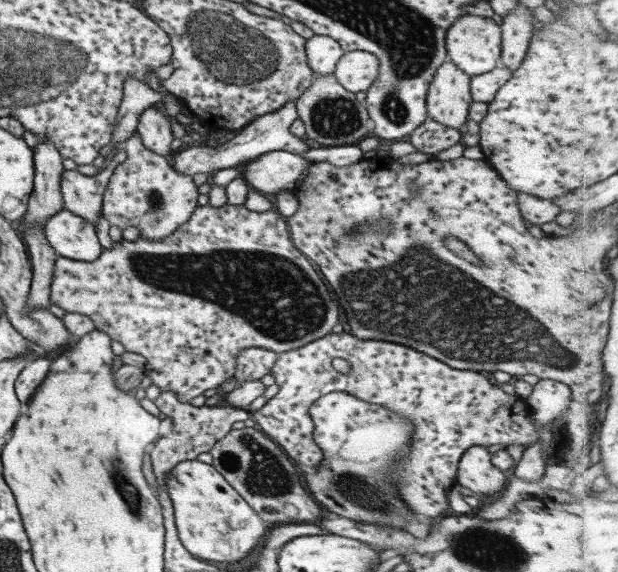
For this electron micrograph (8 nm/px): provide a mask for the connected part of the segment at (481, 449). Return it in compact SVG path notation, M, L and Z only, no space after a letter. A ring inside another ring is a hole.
M484 446L469 447L458 463L456 483L468 487L476 498L501 498L507 491L509 479L509 473L491 462L491 453Z

